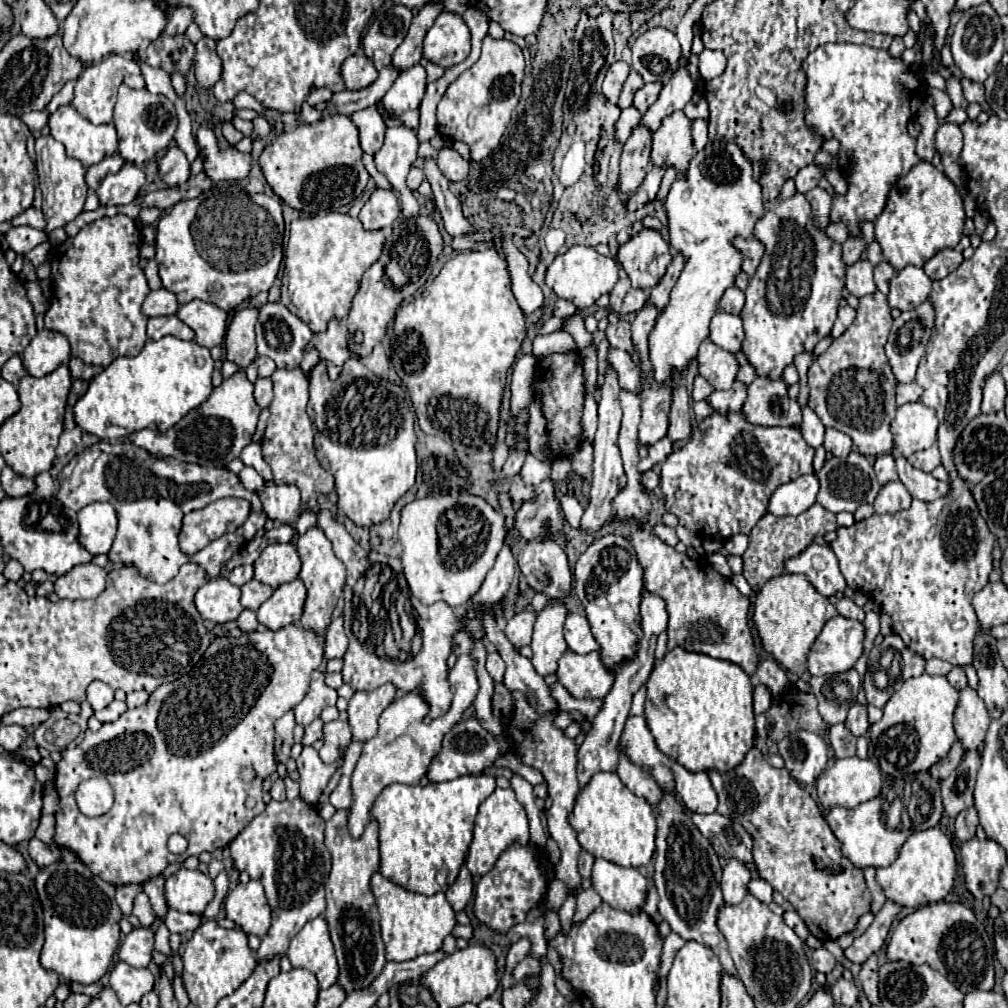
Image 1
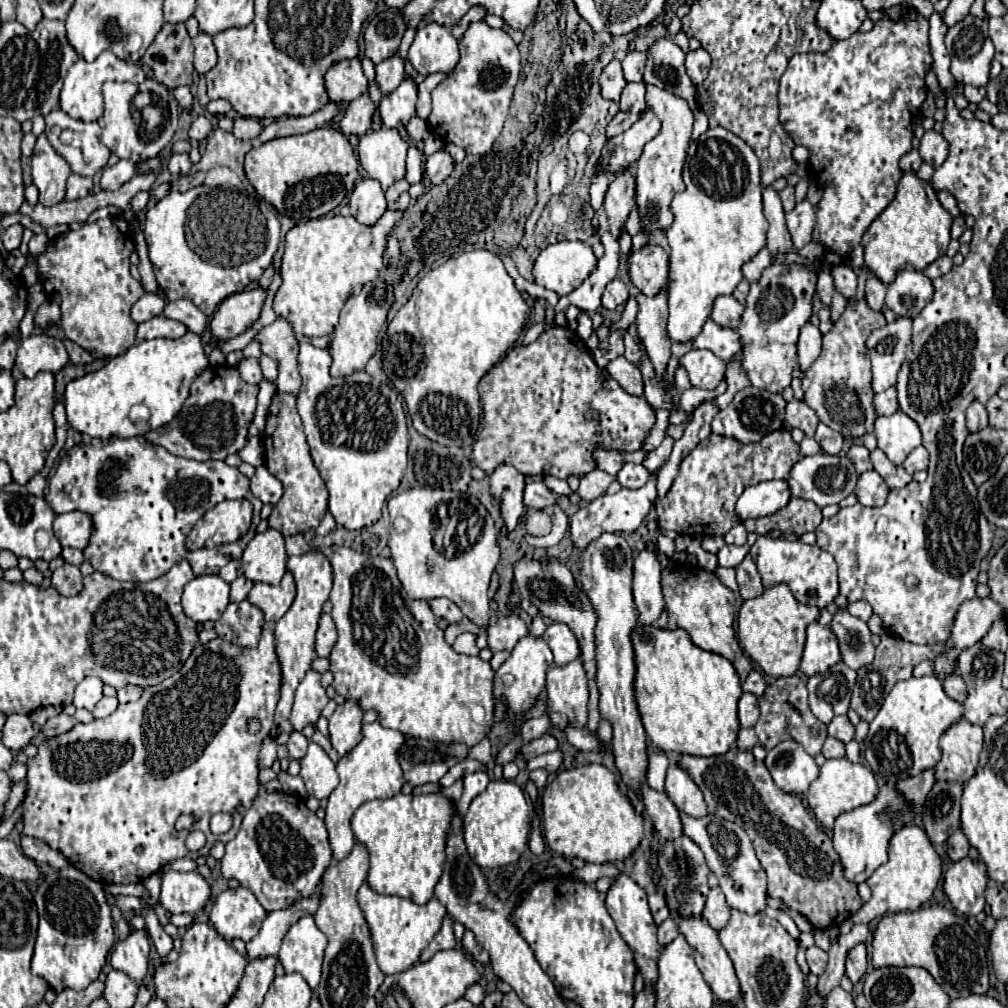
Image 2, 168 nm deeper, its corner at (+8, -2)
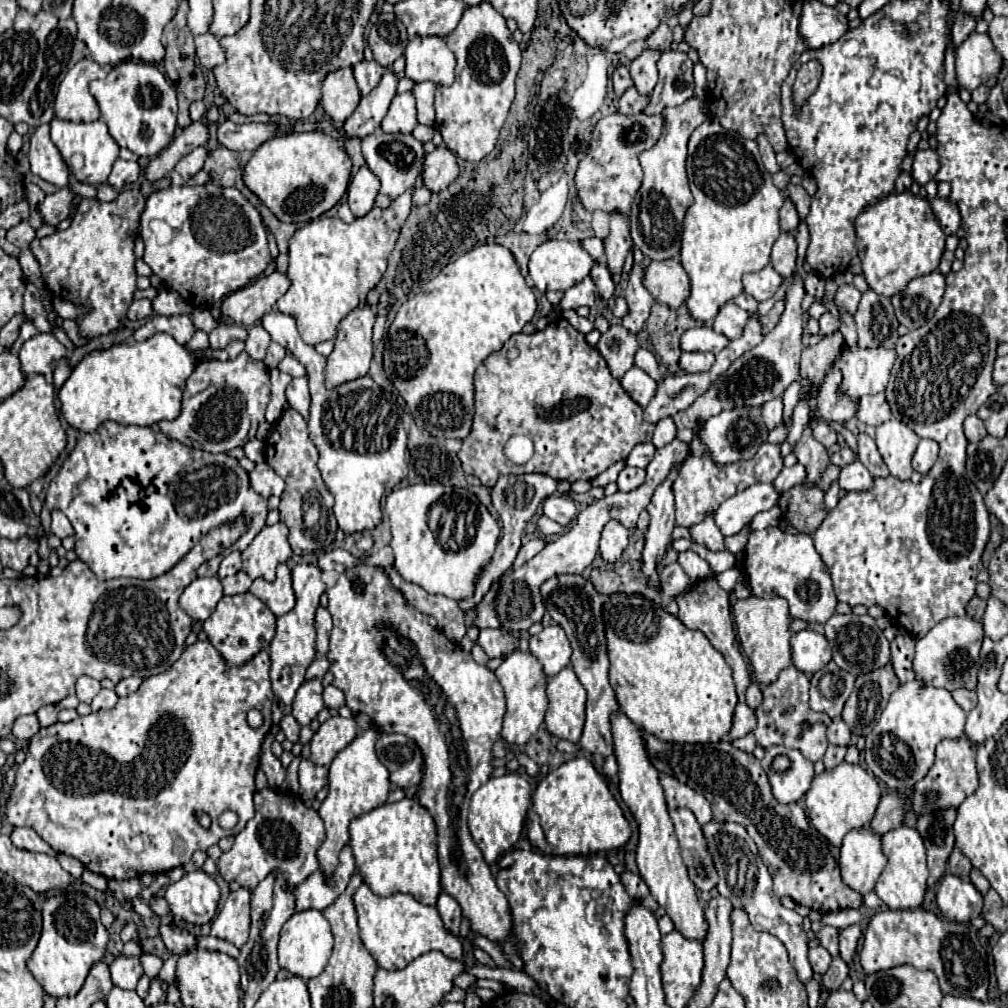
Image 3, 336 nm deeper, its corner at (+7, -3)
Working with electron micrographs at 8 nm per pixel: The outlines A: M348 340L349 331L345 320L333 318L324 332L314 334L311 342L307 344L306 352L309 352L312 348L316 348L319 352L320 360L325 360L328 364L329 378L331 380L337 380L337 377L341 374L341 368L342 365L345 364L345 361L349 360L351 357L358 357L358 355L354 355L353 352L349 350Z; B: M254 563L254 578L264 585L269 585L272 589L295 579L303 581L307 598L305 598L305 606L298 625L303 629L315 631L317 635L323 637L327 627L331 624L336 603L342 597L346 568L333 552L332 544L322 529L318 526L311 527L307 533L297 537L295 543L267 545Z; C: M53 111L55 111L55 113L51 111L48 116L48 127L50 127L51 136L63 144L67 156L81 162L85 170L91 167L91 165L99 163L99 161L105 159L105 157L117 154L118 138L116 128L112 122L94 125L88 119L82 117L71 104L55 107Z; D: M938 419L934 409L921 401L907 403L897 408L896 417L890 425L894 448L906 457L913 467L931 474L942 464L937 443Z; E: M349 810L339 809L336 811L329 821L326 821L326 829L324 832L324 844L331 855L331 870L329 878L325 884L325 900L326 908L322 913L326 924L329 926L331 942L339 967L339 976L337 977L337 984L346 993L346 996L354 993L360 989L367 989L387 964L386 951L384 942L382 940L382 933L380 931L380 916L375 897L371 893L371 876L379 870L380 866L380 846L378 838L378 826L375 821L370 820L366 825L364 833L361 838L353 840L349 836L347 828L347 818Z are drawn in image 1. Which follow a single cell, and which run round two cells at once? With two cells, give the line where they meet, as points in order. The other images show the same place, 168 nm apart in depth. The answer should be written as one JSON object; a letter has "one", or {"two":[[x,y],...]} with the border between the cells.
{"A":"one","B":{"two":[[295,543],[295,550],[300,561],[298,578]]},"C":"one","D":{"two":[[935,444],[917,450],[906,457]]},"E":"one"}

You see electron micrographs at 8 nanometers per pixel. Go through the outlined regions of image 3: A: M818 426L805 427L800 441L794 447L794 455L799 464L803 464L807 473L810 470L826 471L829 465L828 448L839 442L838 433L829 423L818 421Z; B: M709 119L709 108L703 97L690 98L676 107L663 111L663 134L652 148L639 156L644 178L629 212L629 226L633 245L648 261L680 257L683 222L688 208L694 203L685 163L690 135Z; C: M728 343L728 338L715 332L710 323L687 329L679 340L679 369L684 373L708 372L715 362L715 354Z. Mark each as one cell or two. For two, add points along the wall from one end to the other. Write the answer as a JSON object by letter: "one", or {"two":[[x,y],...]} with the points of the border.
{"A":{"two":[[812,426],[811,434],[826,449]]},"B":"one","C":{"two":[[681,353],[684,351],[710,351],[714,355]]}}

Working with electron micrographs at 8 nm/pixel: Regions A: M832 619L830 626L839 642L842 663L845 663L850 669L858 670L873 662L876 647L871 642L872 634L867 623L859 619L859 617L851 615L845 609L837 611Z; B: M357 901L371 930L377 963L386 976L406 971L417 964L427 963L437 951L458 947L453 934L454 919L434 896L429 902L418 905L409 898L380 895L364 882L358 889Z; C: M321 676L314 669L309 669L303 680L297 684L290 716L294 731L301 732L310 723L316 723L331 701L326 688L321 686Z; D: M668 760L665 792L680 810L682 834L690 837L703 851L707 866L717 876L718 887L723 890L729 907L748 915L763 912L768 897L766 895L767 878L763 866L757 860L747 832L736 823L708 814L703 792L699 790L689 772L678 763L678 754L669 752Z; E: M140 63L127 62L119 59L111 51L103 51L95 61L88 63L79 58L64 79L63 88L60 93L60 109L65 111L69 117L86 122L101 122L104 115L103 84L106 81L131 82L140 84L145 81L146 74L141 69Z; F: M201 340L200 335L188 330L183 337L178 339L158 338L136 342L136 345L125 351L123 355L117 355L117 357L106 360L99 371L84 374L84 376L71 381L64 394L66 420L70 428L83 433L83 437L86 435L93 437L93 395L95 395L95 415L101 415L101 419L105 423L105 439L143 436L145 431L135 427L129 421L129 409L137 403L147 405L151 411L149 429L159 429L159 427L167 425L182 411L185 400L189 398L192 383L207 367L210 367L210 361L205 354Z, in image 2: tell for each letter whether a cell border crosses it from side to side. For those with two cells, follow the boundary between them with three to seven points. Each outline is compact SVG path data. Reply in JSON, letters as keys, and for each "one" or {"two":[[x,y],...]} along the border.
{"A":"one","B":{"two":[[447,914],[440,929],[420,952],[414,964]]},"C":"one","D":{"two":[[680,811],[682,810],[696,817],[708,814]]},"E":"one","F":"one"}

